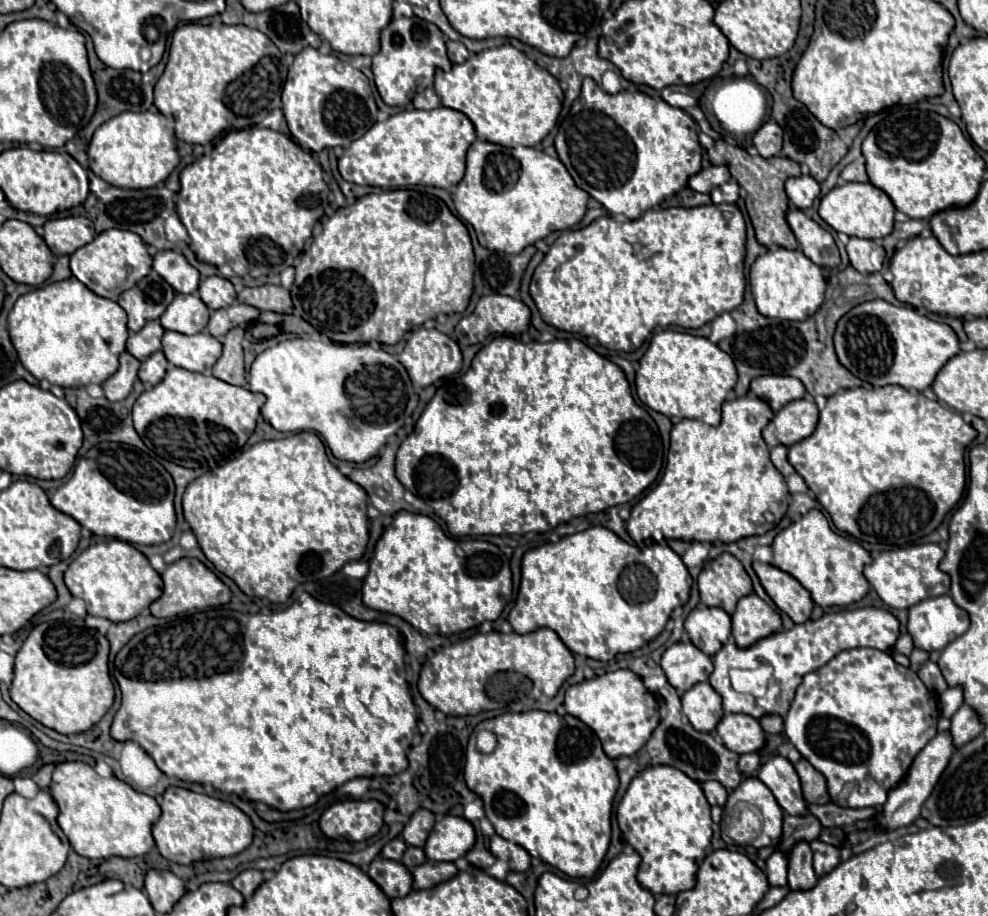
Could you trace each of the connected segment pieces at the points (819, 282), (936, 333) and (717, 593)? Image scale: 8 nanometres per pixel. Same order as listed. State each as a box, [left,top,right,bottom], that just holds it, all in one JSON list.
[[749,248,825,320],[835,300,961,392],[697,552,753,614]]

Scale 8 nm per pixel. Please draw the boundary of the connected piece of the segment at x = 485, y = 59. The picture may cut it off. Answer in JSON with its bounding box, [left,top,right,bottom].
[435,44,563,148]

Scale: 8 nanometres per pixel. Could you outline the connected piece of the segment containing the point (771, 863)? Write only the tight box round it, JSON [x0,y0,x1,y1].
[765,852,789,886]

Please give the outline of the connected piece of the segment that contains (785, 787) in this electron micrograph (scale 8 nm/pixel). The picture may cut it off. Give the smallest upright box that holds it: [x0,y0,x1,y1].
[757,756,807,816]

